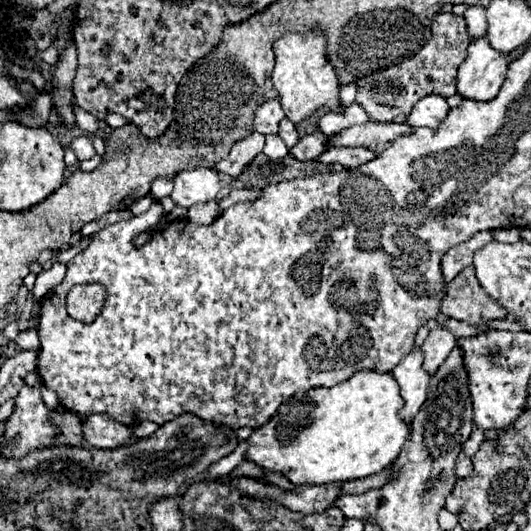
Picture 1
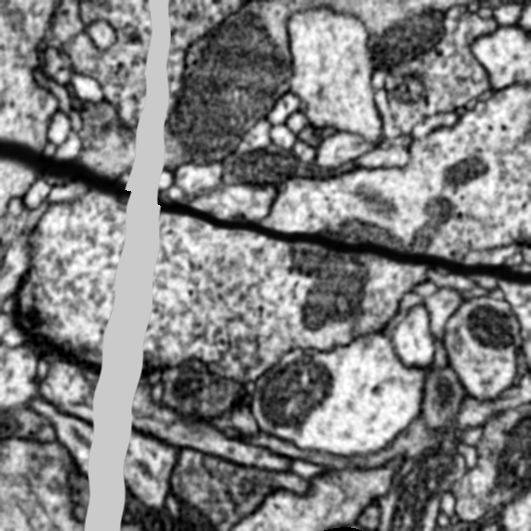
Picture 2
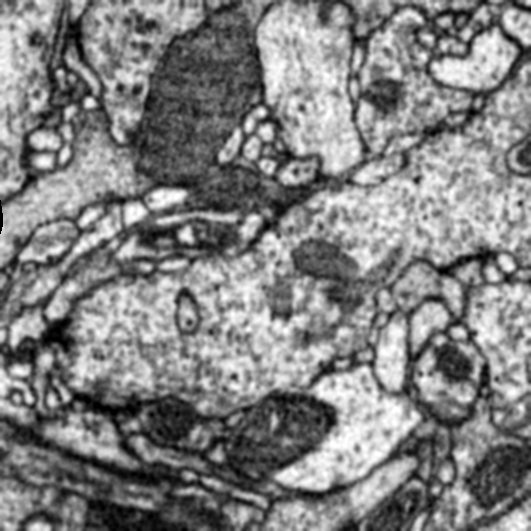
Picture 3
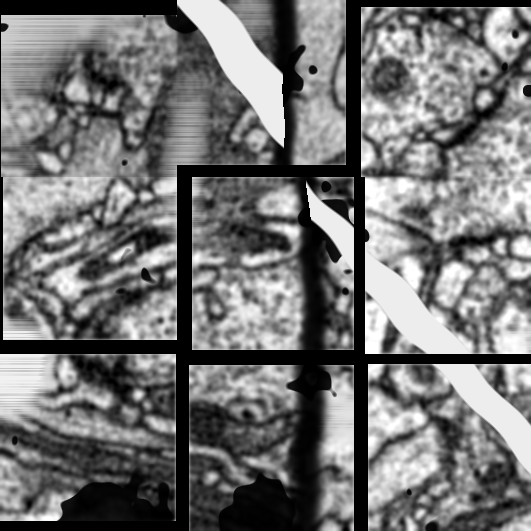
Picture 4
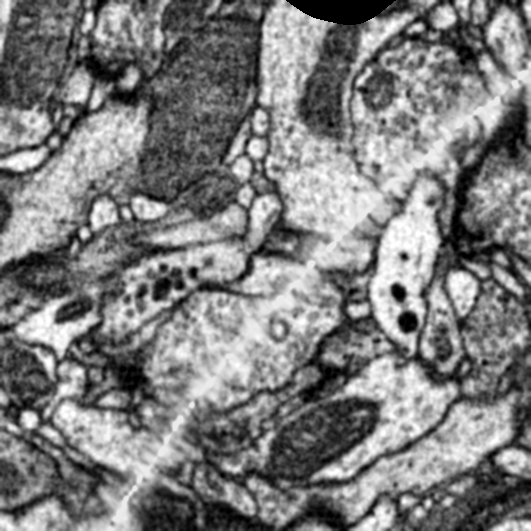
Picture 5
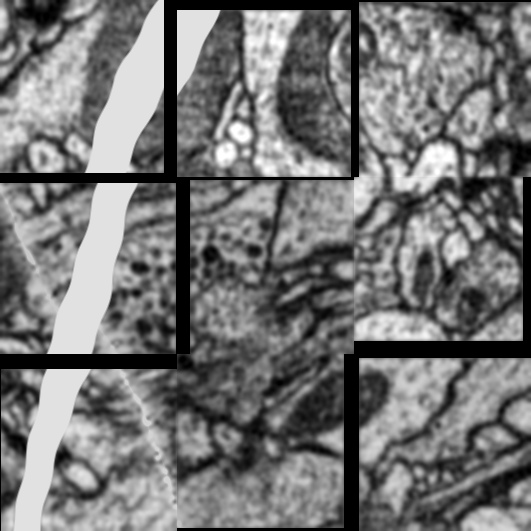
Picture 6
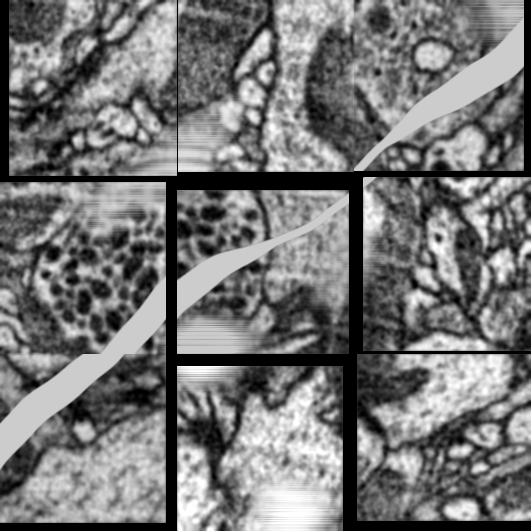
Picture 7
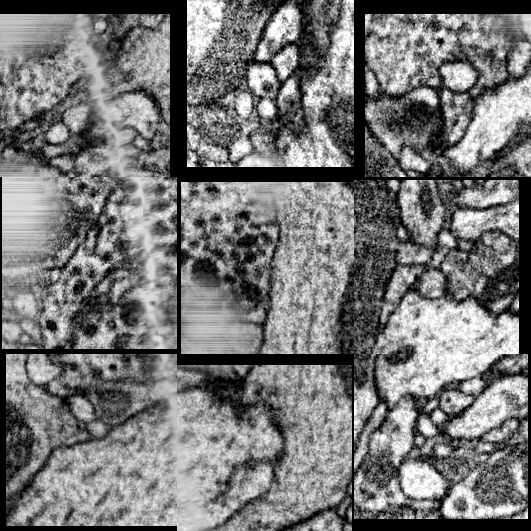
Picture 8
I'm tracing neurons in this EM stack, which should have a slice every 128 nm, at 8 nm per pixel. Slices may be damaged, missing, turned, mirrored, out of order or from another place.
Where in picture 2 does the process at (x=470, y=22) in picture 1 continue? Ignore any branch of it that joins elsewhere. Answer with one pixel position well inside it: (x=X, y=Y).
(x=507, y=16)

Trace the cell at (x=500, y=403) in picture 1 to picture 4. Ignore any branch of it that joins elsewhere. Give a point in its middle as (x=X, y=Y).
(x=421, y=376)

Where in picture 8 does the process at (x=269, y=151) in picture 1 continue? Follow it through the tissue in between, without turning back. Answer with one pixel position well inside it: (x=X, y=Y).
(x=244, y=104)

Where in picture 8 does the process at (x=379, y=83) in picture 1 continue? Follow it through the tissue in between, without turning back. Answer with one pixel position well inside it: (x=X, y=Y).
(x=449, y=20)

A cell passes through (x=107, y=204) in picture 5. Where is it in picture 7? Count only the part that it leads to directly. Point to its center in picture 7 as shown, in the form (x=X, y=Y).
(x=111, y=123)

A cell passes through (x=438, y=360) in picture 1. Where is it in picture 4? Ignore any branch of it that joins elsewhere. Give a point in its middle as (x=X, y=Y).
(x=448, y=288)

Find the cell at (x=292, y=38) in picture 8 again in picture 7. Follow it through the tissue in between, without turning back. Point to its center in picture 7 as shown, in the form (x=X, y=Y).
(x=261, y=49)

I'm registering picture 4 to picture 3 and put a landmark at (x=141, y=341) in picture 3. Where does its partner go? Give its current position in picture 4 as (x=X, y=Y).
(x=147, y=335)

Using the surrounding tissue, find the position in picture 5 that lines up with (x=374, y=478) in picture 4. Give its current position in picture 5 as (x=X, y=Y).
(x=402, y=478)

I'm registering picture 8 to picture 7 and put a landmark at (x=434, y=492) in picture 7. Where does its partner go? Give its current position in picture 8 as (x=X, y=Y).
(x=421, y=477)

